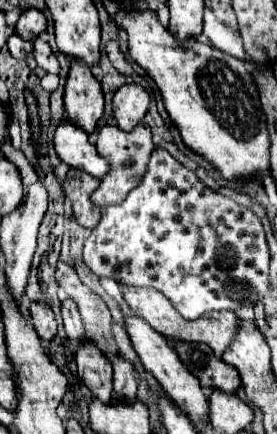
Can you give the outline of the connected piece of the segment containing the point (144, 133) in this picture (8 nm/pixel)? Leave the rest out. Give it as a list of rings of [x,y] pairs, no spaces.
[[[145,120],[139,122],[137,128],[133,128],[131,132],[123,132],[119,126],[101,126],[95,146],[97,146],[97,152],[109,162],[109,172],[101,178],[99,188],[91,194],[91,200],[97,206],[121,204],[127,198],[127,194],[137,184],[141,184],[143,174],[147,170],[149,156],[155,150],[155,144],[151,140],[151,128],[149,128],[149,124],[145,124]]]

